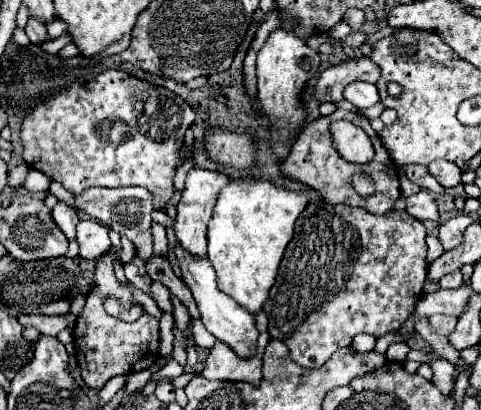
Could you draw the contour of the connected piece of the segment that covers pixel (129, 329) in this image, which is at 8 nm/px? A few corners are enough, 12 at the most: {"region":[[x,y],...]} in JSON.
{"region":[[105,253],[73,329],[87,387],[159,359],[159,321],[109,317],[103,295],[140,304]]}

